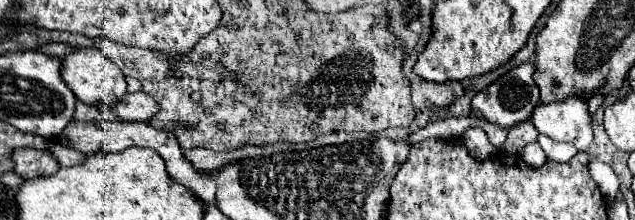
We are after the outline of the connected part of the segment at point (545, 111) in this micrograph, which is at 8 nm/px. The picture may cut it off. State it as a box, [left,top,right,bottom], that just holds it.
[532,95,592,151]

